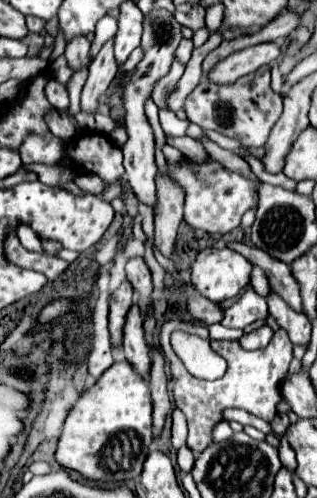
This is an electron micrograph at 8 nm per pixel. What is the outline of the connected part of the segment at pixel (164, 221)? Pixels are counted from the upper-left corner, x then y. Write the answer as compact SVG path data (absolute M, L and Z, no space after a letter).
M157 175L157 215L155 215L155 247L171 259L177 229L183 221L183 191L169 175Z

